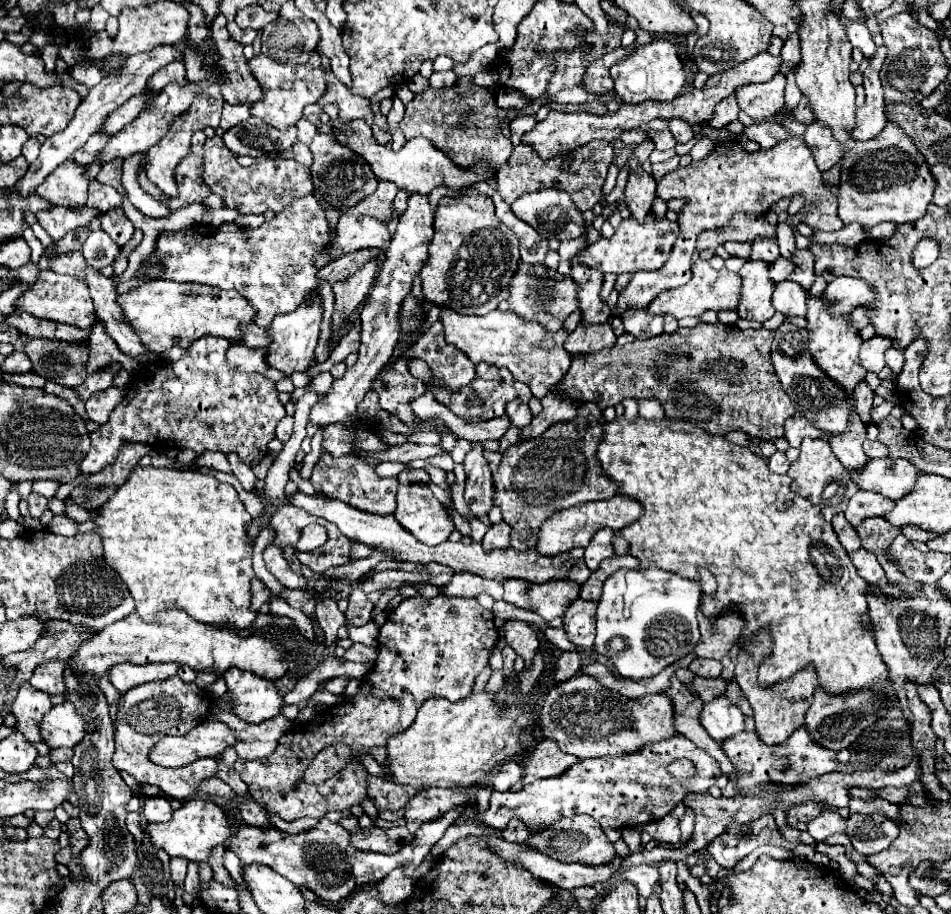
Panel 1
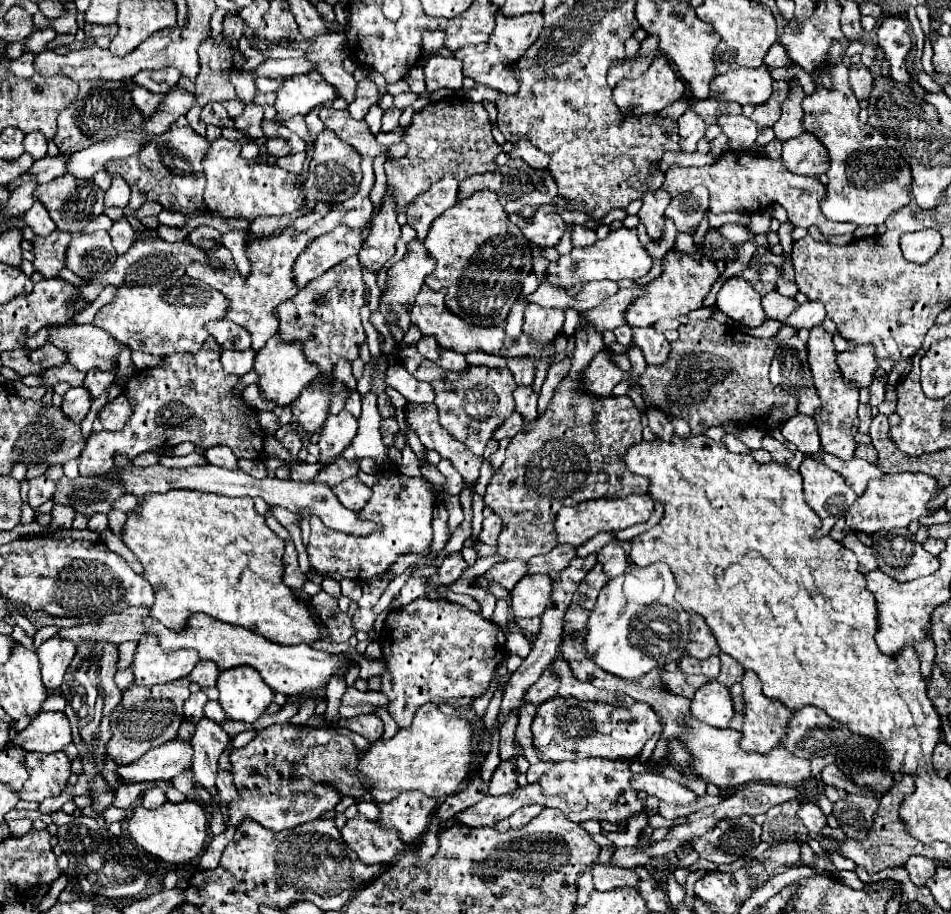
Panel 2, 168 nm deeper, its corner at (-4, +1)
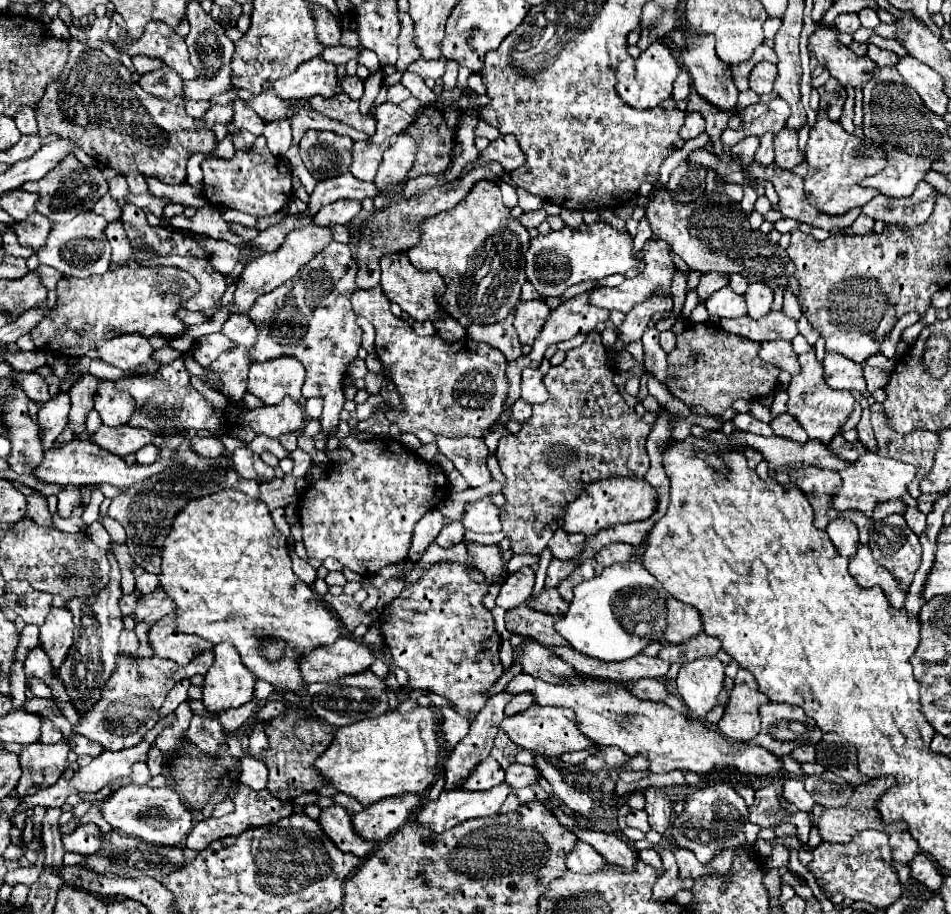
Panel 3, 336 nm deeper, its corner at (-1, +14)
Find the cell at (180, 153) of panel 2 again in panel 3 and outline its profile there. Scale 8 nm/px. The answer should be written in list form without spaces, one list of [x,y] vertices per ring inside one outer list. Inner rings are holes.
[[[73,38],[69,40],[69,60],[61,78],[47,86],[45,98],[37,108],[37,124],[41,138],[49,134],[73,138],[81,142],[85,154],[95,158],[99,164],[115,170],[117,174],[141,172],[145,178],[157,178],[165,184],[183,184],[187,180],[187,160],[195,152],[213,154],[217,150],[217,138],[213,130],[207,128],[203,120],[195,120],[185,112],[183,96],[161,100],[145,94],[123,64],[113,62],[101,50],[89,48],[87,44]]]

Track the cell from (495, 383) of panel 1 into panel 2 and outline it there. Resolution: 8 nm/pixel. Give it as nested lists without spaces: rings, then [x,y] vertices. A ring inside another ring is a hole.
[[[414,345],[404,347],[398,353],[400,363],[408,369],[412,377],[418,381],[428,381],[434,389],[434,407],[438,411],[440,425],[460,443],[464,443],[472,453],[482,455],[488,439],[492,439],[492,431],[508,419],[514,411],[514,397],[512,391],[518,387],[512,373],[508,369],[490,369],[482,365],[470,365],[464,373],[446,371],[440,365],[432,363],[430,359],[422,357]]]

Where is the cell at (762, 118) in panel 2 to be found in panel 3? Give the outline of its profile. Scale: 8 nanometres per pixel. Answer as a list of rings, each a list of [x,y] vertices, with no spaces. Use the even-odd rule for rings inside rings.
[[[775,98],[767,104],[759,102],[759,104],[751,104],[745,110],[741,110],[741,118],[743,118],[742,126],[737,130],[726,128],[721,134],[723,144],[734,146],[743,138],[743,136],[761,136],[769,130],[779,132],[787,118],[789,118],[789,106],[785,104],[783,98]]]

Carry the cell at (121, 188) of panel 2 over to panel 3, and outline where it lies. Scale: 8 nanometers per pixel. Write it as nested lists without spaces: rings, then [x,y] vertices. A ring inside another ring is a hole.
[[[115,176],[115,178],[111,178],[107,184],[109,184],[111,196],[113,196],[117,202],[121,202],[121,198],[127,198],[129,188],[127,188],[127,182],[125,182],[125,176]]]

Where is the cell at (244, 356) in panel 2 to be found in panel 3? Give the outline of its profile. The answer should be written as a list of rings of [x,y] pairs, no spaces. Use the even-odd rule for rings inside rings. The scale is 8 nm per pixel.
[[[221,332],[219,334],[209,334],[209,336],[201,336],[195,340],[199,344],[197,348],[197,354],[195,354],[195,360],[201,364],[201,366],[211,366],[223,352],[227,350],[233,350],[235,344],[223,336]]]

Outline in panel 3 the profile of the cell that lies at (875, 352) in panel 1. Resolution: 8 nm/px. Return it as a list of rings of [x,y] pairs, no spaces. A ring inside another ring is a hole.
[[[829,352],[823,360],[825,380],[837,390],[865,390],[863,366],[839,352]]]

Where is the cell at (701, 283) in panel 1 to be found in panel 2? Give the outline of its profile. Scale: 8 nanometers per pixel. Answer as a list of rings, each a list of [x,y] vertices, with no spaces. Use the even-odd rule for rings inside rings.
[[[670,249],[664,255],[664,271],[660,277],[656,277],[654,281],[650,281],[644,289],[644,295],[636,297],[628,311],[626,311],[626,323],[630,327],[650,327],[656,319],[662,317],[672,317],[678,319],[682,315],[688,315],[694,309],[702,307],[702,301],[706,299],[706,295],[710,293],[712,283],[718,279],[718,271],[716,265],[706,259],[700,253],[688,255],[676,249]]]

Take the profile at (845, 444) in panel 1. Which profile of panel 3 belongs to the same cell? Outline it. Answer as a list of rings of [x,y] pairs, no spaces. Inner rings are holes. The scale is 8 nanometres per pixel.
[[[811,348],[805,354],[799,354],[799,364],[801,364],[801,374],[793,376],[787,392],[789,392],[789,402],[787,402],[787,412],[793,414],[799,424],[807,430],[809,438],[817,438],[823,444],[831,442],[845,426],[853,412],[853,396],[849,390],[833,390],[825,382],[823,374],[823,364],[815,358],[815,348]]]

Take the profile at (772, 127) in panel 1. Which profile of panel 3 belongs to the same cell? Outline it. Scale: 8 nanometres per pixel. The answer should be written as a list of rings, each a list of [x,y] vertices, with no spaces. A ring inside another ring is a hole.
[[[691,92],[687,110],[697,110],[697,112],[701,112],[701,116],[705,118],[705,122],[707,122],[707,128],[705,128],[705,130],[707,130],[707,134],[709,134],[709,140],[711,140],[713,146],[715,146],[715,154],[729,154],[729,148],[719,142],[719,136],[721,136],[721,132],[727,128],[729,118],[731,118],[733,114],[737,114],[737,108],[733,108],[733,110],[719,110],[719,108],[713,106],[711,102],[703,100],[697,92]]]

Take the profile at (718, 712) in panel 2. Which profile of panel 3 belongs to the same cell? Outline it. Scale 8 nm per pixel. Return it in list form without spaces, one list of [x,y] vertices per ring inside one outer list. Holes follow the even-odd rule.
[[[715,656],[713,658],[697,658],[691,664],[681,666],[681,670],[677,674],[677,690],[693,718],[705,718],[717,706],[717,696],[723,690],[723,678],[725,678],[723,664]]]

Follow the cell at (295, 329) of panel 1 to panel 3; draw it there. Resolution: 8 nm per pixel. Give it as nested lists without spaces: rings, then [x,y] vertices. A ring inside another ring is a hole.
[[[279,356],[275,360],[251,364],[247,390],[265,404],[277,404],[285,396],[299,400],[303,382],[305,366],[293,356]]]

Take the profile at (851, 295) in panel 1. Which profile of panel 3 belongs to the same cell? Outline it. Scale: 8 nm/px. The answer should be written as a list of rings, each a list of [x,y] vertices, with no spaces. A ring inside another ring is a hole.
[[[773,310],[765,318],[759,318],[759,320],[753,320],[749,316],[741,316],[735,320],[721,318],[719,326],[723,330],[729,330],[733,334],[741,334],[745,338],[759,340],[759,342],[779,340],[779,338],[793,340],[799,332],[797,322],[793,318],[789,318],[783,310]]]

